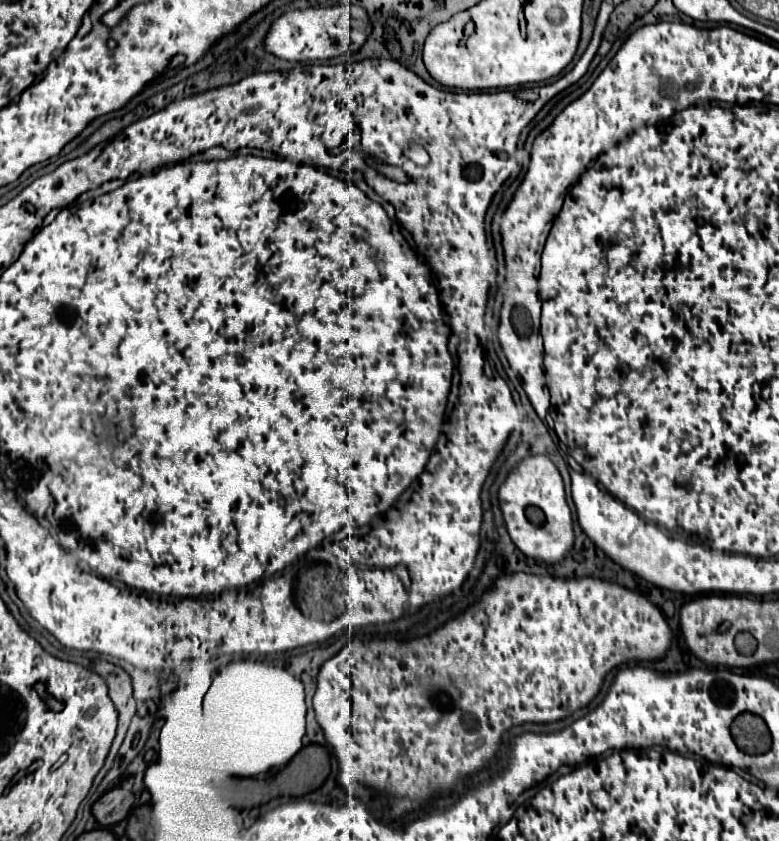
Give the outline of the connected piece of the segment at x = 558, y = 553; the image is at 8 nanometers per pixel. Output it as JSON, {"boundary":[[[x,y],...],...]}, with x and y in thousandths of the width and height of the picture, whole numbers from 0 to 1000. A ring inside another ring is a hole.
{"boundary":[[[679,540],[666,552],[661,552],[641,580],[641,604],[651,633],[661,649],[682,663],[694,663],[697,668],[718,668],[736,649],[736,618],[728,595],[723,590],[723,571],[715,554],[697,540]],[[677,602],[692,602],[700,609],[700,623],[684,625],[677,614]]]}

